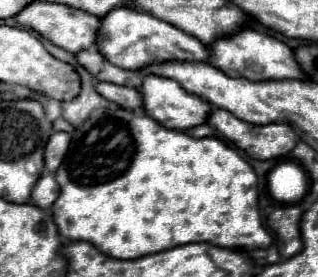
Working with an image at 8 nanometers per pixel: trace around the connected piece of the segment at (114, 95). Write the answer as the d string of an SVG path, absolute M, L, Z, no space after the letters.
M99 82L97 92L107 100L117 102L125 110L139 110L143 106L143 94L139 90L131 90L127 86L115 86L111 82Z

